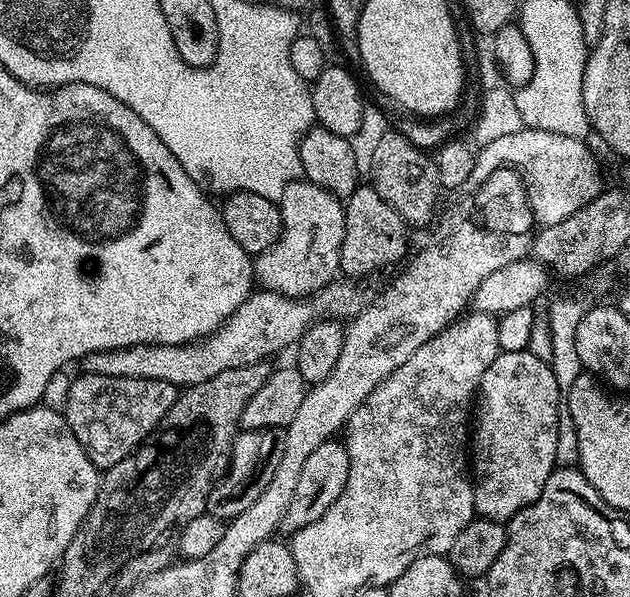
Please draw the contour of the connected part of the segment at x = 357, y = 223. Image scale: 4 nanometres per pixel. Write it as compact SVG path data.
M358 184L357 190L344 198L345 230L341 248L341 273L349 279L365 279L384 265L393 265L405 253L409 241L405 238L405 220L375 191L372 184Z

